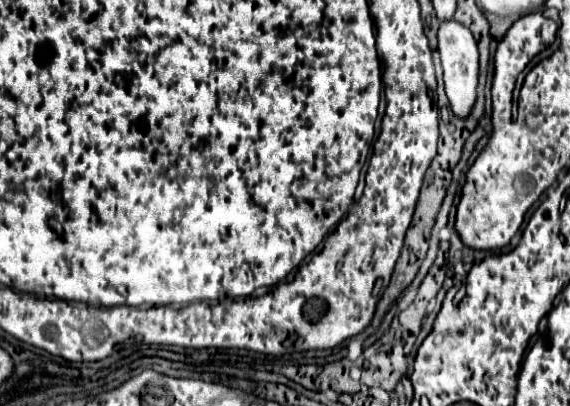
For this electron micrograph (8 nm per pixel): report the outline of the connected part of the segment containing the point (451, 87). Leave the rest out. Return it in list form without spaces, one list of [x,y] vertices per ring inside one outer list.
[[[445,20],[441,22],[437,30],[437,40],[439,40],[439,54],[441,54],[441,64],[445,72],[445,92],[451,104],[451,110],[457,116],[467,116],[475,104],[475,90],[477,90],[477,74],[479,74],[479,52],[477,52],[477,42],[471,34],[469,28],[465,28],[457,20]]]

